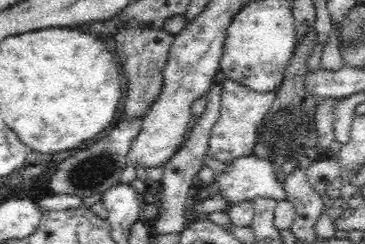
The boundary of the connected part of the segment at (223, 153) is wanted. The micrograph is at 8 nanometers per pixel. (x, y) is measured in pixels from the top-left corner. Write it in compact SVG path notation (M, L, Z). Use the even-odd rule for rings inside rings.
M226 77L221 87L220 115L212 126L207 152L212 158L227 164L234 158L252 154L257 140L257 127L273 104L279 88L267 92L253 91Z

